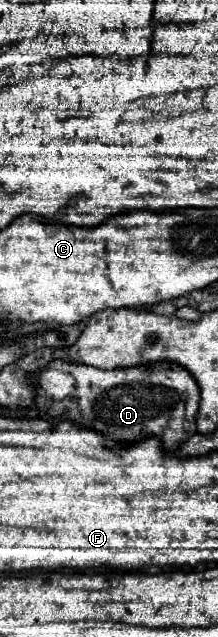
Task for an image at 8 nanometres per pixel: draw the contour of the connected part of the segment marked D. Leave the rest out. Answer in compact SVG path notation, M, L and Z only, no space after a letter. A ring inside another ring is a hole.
M53 361L49 367L67 371L77 381L73 411L59 413L59 419L67 417L117 441L135 441L145 435L157 435L163 441L163 447L171 453L175 453L179 445L197 433L195 417L199 409L199 387L193 375L189 375L189 371L177 363L157 361L113 371L71 361Z

